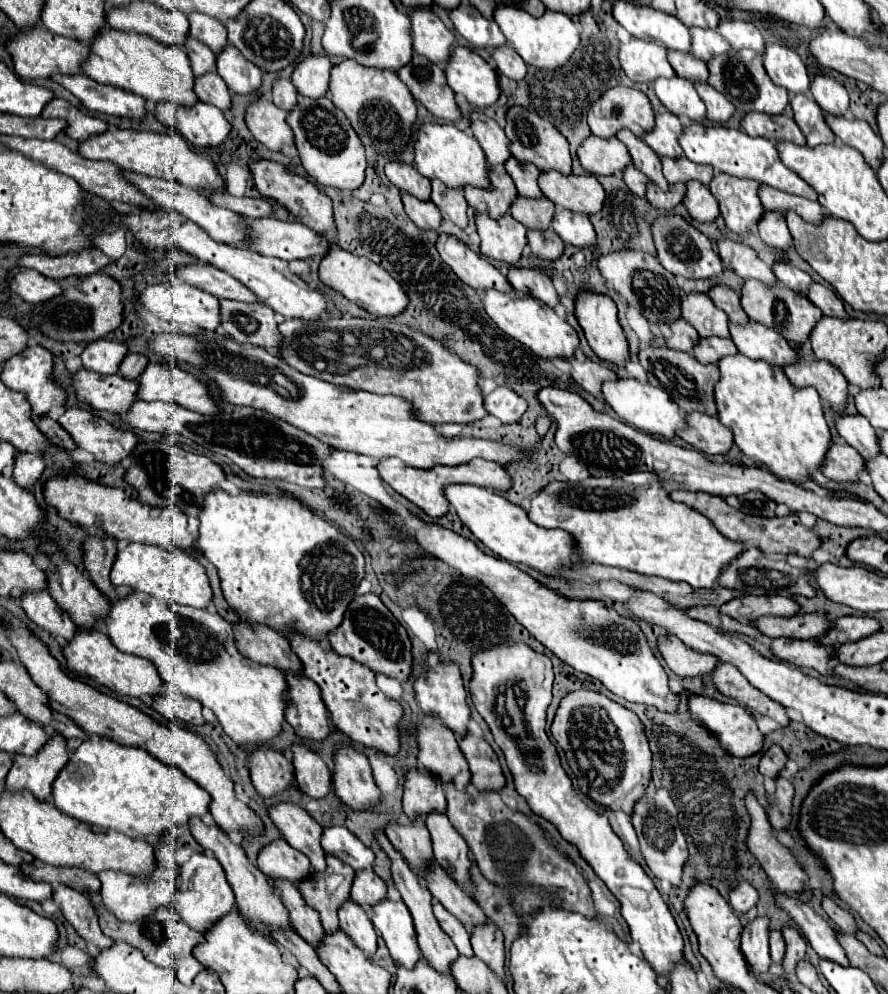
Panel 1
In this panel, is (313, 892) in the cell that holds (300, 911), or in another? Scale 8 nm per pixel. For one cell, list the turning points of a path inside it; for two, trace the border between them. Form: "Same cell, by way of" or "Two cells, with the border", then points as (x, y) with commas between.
Two cells, with the border (298, 886), (301, 895), (305, 898), (305, 903), (308, 903), (319, 913), (321, 925), (326, 932)

